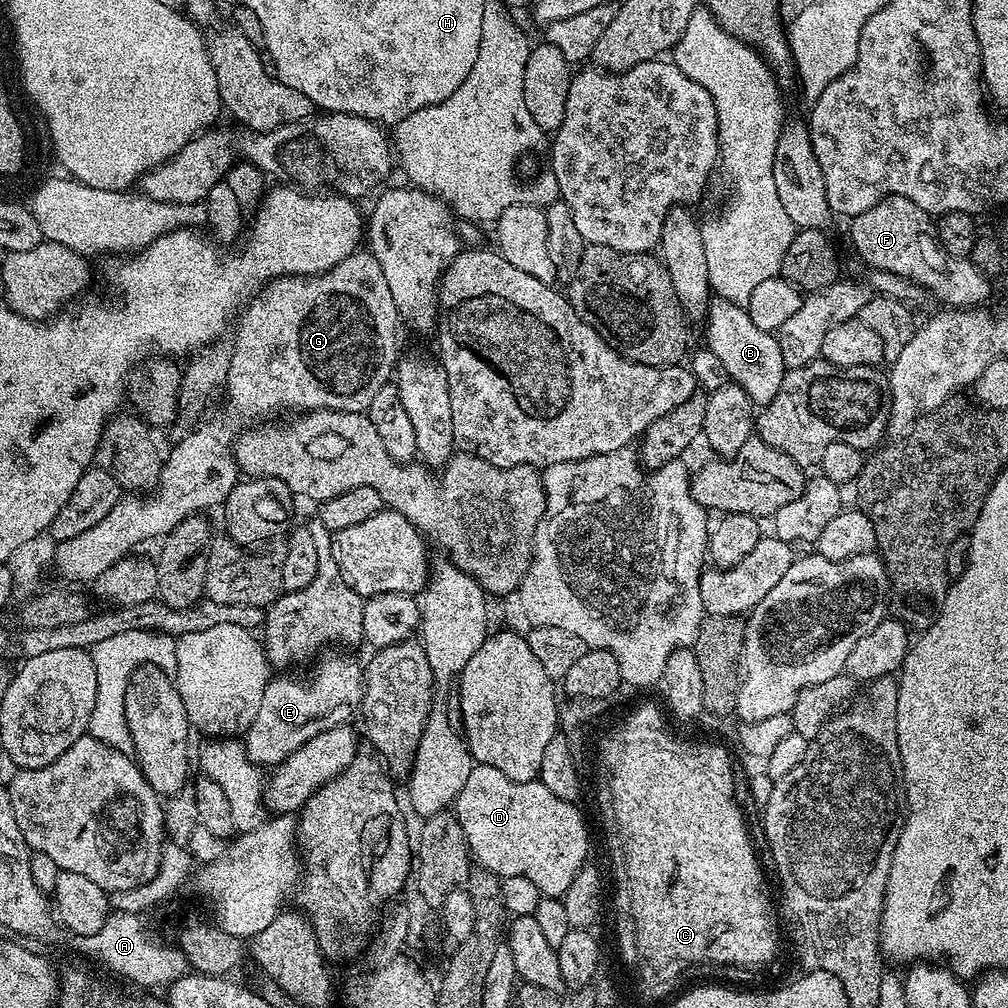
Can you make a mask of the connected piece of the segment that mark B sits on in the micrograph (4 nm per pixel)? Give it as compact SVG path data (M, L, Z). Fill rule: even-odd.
M721 299L709 303L704 326L704 336L708 339L705 340L706 346L722 361L722 366L726 366L726 373L734 383L746 390L753 405L765 406L771 403L782 386L786 371L779 339L773 333L758 330L743 307Z

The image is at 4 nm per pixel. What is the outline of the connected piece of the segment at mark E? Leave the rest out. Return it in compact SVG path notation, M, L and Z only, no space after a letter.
M332 656L321 666L320 672L314 673L309 680L295 680L288 675L292 674L277 675L280 676L277 680L276 677L269 679L262 694L262 702L258 705L258 714L254 714L254 722L250 722L247 732L242 736L246 754L253 764L264 770L275 769L276 765L290 758L290 754L294 754L298 746L306 746L306 742L310 742L314 734L351 721L352 708L359 709L364 699L364 674L361 665L356 665L352 660L339 660L338 657Z

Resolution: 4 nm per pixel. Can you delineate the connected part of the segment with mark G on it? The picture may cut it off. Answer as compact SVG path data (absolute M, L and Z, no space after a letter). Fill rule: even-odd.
M354 251L346 258L342 258L338 266L334 266L328 272L319 272L316 276L289 276L266 284L247 301L246 307L239 313L239 320L240 325L236 328L236 337L232 340L232 348L230 347L229 374L226 383L228 408L236 420L260 422L263 421L260 420L263 416L276 416L280 411L292 412L288 414L307 414L322 410L364 412L370 406L370 402L374 402L374 394L378 394L378 390L382 390L382 386L393 379L398 361L398 351L396 352L398 317L394 297L390 295L390 286L386 286L386 274L382 274L382 266L378 266L378 258L374 258L371 251Z

